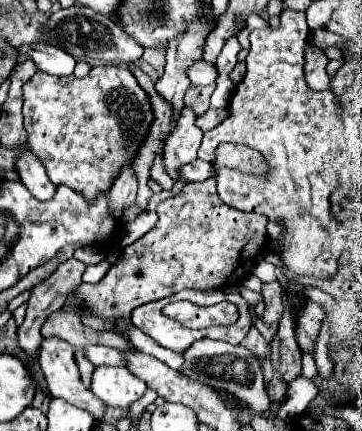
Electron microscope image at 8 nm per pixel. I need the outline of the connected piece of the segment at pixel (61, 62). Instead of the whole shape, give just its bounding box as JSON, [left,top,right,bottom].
[18,45,76,77]

